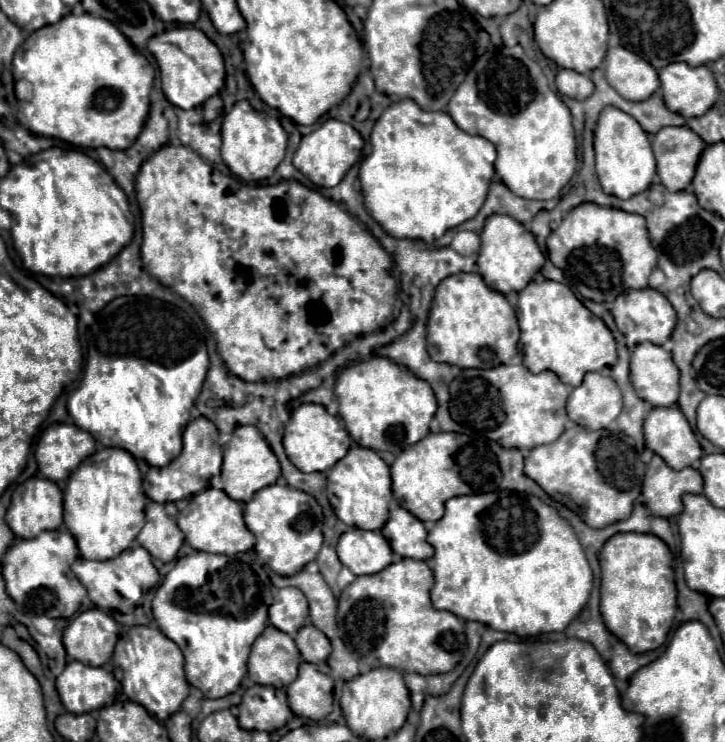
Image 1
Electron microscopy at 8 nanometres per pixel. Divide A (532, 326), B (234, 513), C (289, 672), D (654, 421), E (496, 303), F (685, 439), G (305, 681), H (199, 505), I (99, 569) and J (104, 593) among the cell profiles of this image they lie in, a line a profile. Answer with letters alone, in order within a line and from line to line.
A
B H
C
D F
E
G
I J

